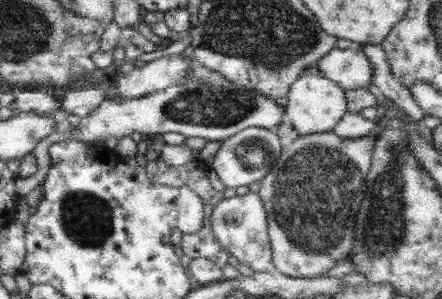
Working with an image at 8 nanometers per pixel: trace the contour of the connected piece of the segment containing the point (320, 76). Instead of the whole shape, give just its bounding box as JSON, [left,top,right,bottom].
[287,65,350,135]

